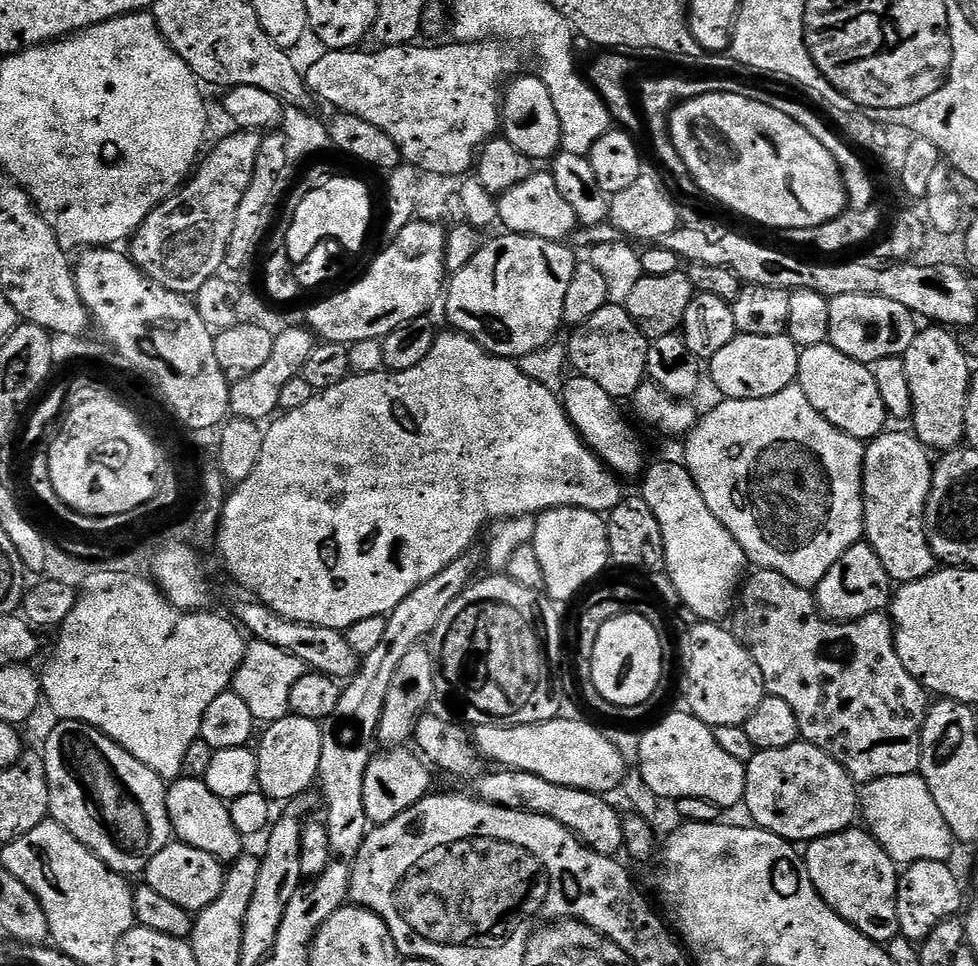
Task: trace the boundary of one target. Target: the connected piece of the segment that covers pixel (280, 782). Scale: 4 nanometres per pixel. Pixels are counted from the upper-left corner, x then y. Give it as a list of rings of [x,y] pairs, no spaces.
[[[291,714],[263,729],[260,749],[255,749],[257,760],[256,783],[259,791],[272,802],[277,800],[295,801],[305,795],[308,788],[317,783],[322,762],[323,727],[317,721]]]

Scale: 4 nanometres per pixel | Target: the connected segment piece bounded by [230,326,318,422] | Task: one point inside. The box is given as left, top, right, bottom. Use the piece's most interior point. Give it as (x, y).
(255, 398)

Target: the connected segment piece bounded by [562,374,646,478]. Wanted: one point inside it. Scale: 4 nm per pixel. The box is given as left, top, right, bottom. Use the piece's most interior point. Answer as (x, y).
(601, 423)

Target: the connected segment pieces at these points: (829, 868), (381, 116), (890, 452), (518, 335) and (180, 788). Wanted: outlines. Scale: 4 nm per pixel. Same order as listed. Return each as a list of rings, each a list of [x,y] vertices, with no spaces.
[[[853,826],[843,832],[835,832],[811,841],[808,849],[803,849],[802,859],[804,868],[810,874],[810,882],[818,890],[818,894],[854,930],[866,934],[874,943],[887,946],[894,937],[900,935],[898,926],[898,906],[896,905],[896,882],[898,879],[898,865],[882,850],[882,846],[874,839],[872,833],[863,827]]]
[[[495,38],[491,40],[482,40],[479,44],[466,44],[463,42],[451,42],[452,44],[444,44],[441,48],[416,48],[417,46],[401,46],[398,48],[379,49],[376,52],[360,52],[361,50],[328,50],[313,62],[304,72],[304,82],[308,85],[308,91],[313,97],[325,100],[328,104],[333,104],[336,112],[345,112],[346,114],[354,114],[358,118],[362,118],[365,122],[370,122],[370,126],[378,126],[378,130],[382,130],[389,138],[396,143],[401,157],[413,167],[419,169],[421,173],[431,174],[439,178],[445,176],[460,176],[471,173],[474,168],[474,161],[477,159],[478,153],[489,140],[493,139],[501,131],[502,128],[502,89],[505,87],[509,78],[515,77],[521,71],[520,60],[511,52],[507,43],[501,42]]]
[[[885,430],[875,440],[871,441],[864,450],[864,536],[866,543],[878,554],[878,558],[882,558],[882,566],[886,566],[886,574],[889,578],[900,584],[908,584],[911,580],[926,578],[931,572],[937,571],[938,568],[936,555],[932,553],[928,545],[928,533],[924,531],[924,511],[928,505],[928,498],[932,494],[932,473],[934,471],[933,457],[928,456],[931,456],[929,449],[925,448],[923,442],[908,430],[905,430],[905,432]]]
[[[503,235],[489,244],[481,243],[478,254],[462,270],[451,273],[443,304],[455,331],[471,336],[494,356],[519,358],[557,339],[564,324],[566,290],[570,290],[578,257],[564,242]]]
[[[177,779],[167,785],[168,817],[172,823],[175,839],[198,850],[206,850],[216,860],[233,862],[245,855],[245,837],[231,821],[231,810],[225,801],[216,797],[203,780]]]

